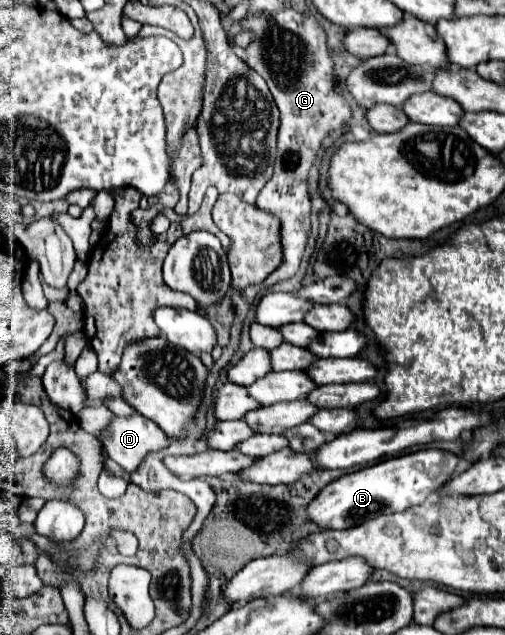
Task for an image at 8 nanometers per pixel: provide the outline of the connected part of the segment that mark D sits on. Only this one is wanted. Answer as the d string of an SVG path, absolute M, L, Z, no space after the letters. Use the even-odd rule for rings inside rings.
M133 413L129 417L113 417L99 439L107 455L117 461L127 473L137 469L139 461L149 451L159 451L169 445L167 435L151 419Z

